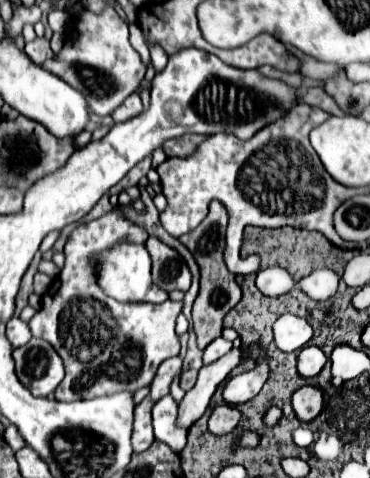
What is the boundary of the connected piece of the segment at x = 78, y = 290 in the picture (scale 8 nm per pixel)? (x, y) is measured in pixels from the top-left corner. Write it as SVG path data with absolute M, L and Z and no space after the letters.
M118 208L96 220L78 224L64 246L66 264L62 272L42 296L42 308L28 322L32 336L48 340L64 360L66 376L54 392L56 400L86 400L120 390L136 392L152 382L150 394L134 410L131 442L136 453L144 452L154 442L150 410L162 396L170 394L170 384L182 372L182 358L178 356L180 338L174 332L176 318L182 312L182 302L166 300L162 304L148 304L108 298L98 284L96 258L100 252L110 250L120 242L144 244L146 240L148 232L142 226L132 224Z

